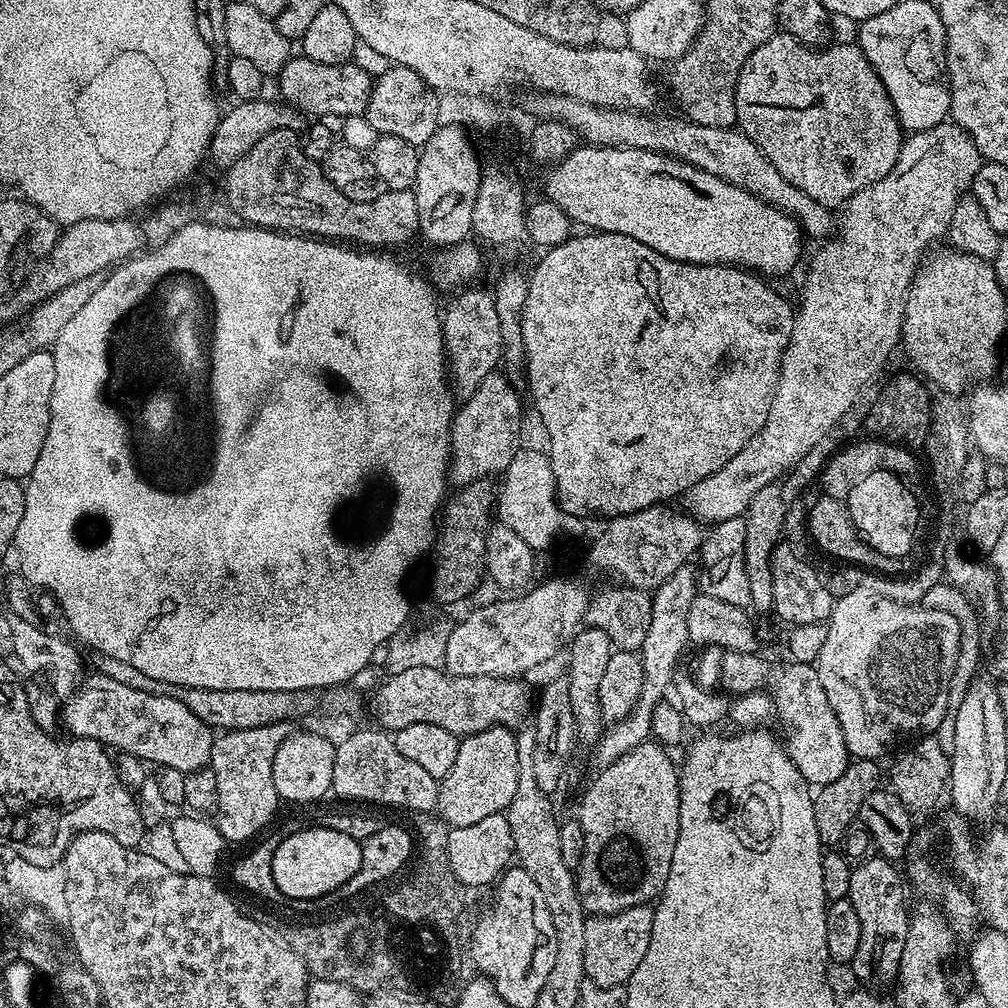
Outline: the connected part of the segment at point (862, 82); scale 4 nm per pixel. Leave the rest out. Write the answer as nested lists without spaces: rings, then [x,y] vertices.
[[[773,34],[769,40],[762,42],[762,46],[758,46],[758,50],[754,50],[754,54],[750,54],[750,58],[746,58],[746,62],[738,74],[736,124],[739,131],[747,134],[760,147],[762,154],[766,154],[766,158],[770,158],[770,162],[774,162],[778,174],[782,174],[782,178],[786,178],[786,182],[798,186],[798,190],[802,190],[802,194],[810,194],[810,198],[814,198],[814,202],[818,202],[830,210],[836,210],[854,194],[858,194],[858,190],[862,190],[866,186],[886,178],[886,174],[890,174],[890,170],[900,153],[902,129],[900,120],[896,117],[892,100],[888,97],[888,89],[880,81],[879,71],[872,67],[868,61],[868,53],[860,47],[859,43],[836,44],[833,48],[828,47],[824,46],[819,50],[813,50],[787,34]]]

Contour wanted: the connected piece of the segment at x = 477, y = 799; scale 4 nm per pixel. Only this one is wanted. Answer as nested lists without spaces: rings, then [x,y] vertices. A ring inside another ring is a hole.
[[[508,726],[487,728],[485,732],[473,732],[461,739],[458,758],[450,766],[450,774],[439,781],[440,793],[436,808],[438,815],[449,828],[474,826],[490,814],[505,813],[514,799],[518,787],[517,733]]]

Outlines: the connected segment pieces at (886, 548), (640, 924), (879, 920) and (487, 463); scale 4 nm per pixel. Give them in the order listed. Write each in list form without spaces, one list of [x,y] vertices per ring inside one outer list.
[[[879,468],[866,474],[866,478],[862,478],[862,482],[858,482],[858,486],[854,486],[854,490],[850,490],[846,501],[848,513],[858,535],[883,556],[907,557],[907,552],[911,550],[912,543],[916,540],[916,527],[920,524],[920,504],[916,501],[915,494],[904,484],[907,483],[895,472]]]
[[[639,904],[621,912],[589,915],[585,922],[585,977],[603,988],[627,985],[634,970],[638,970],[638,962],[646,958],[646,946],[650,946],[652,937],[652,913],[648,904]]]
[[[879,854],[859,861],[852,869],[846,897],[854,910],[858,910],[858,922],[862,926],[854,967],[858,975],[880,984],[888,984],[891,980],[893,983],[899,977],[902,946],[906,946],[910,919],[910,911],[904,905],[904,880],[896,867],[893,861]]]
[[[493,374],[482,378],[478,390],[455,409],[450,429],[450,480],[453,485],[463,486],[473,480],[492,478],[509,467],[518,444],[520,396],[507,376]]]

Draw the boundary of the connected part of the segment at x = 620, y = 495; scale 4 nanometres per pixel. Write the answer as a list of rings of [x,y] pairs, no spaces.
[[[596,232],[595,234],[584,235],[588,236],[576,234],[569,238],[566,243],[559,244],[557,248],[547,249],[541,255],[544,257],[537,262],[536,269],[531,270],[528,277],[528,293],[526,294],[524,312],[520,318],[522,338],[524,339],[524,358],[526,361],[526,388],[528,392],[532,391],[531,403],[536,408],[538,414],[541,415],[542,422],[546,424],[547,433],[550,434],[551,447],[547,456],[552,464],[553,478],[556,481],[556,491],[559,499],[572,510],[583,510],[582,508],[585,508],[586,511],[584,512],[588,514],[592,514],[590,512],[608,512],[607,514],[624,516],[628,512],[637,512],[643,508],[655,508],[661,502],[672,502],[668,500],[674,499],[675,496],[676,499],[683,497],[690,486],[702,482],[702,478],[706,478],[714,470],[726,466],[726,462],[730,462],[730,458],[734,458],[734,454],[738,454],[738,450],[742,450],[742,446],[746,446],[746,442],[750,442],[750,438],[758,435],[770,414],[770,406],[776,393],[776,384],[780,380],[780,362],[784,359],[784,351],[789,346],[784,341],[784,308],[786,306],[786,336],[792,336],[794,308],[785,297],[780,297],[774,289],[767,288],[763,284],[765,281],[759,275],[753,274],[751,271],[739,266],[729,266],[726,264],[682,264],[679,260],[668,260],[662,254],[650,250],[650,246],[646,246],[629,236],[614,234],[613,232]]]

